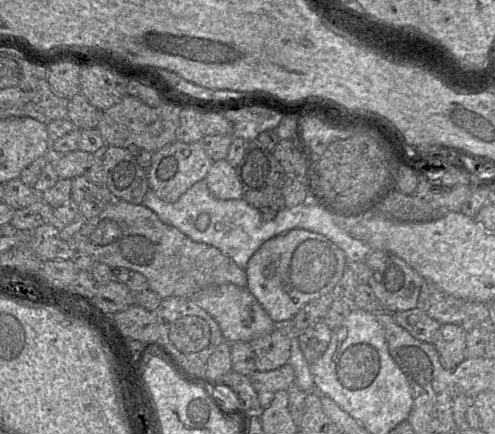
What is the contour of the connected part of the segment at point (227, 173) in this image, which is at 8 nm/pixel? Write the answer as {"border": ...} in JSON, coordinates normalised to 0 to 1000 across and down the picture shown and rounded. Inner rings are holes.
{"border":[[[457,364],[430,371],[414,415],[426,447],[440,459],[489,456],[489,429],[477,387]]]}

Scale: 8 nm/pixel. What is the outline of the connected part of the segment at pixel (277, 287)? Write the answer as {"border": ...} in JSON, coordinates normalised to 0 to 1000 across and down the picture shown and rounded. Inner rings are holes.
{"border":[[[594,525],[533,558],[497,615],[499,666],[560,749],[584,747],[624,696],[673,668],[699,618],[693,576],[655,541]]]}

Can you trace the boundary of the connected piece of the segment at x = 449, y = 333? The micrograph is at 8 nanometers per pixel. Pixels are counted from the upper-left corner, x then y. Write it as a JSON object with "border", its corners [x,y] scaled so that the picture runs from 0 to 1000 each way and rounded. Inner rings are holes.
{"border":[[[893,747],[875,793],[881,800],[897,848],[921,846],[939,827],[943,763],[917,747]]]}

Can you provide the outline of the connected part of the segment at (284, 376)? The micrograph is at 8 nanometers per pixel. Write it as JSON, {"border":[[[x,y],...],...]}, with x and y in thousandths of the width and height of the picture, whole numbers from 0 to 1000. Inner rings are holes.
{"border":[[[584,836],[545,855],[515,853],[503,869],[523,919],[523,942],[543,935],[560,901],[596,885],[596,855]]]}

